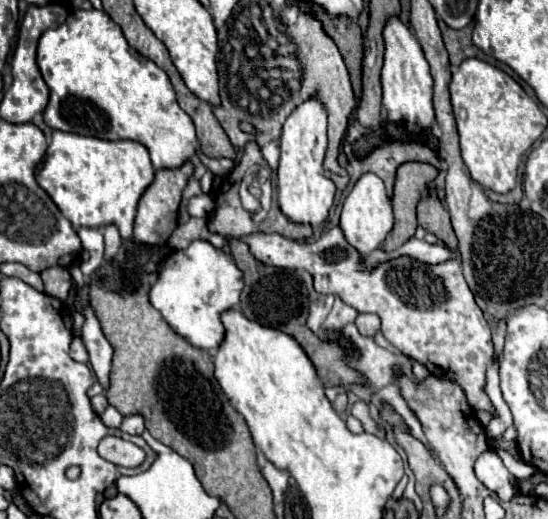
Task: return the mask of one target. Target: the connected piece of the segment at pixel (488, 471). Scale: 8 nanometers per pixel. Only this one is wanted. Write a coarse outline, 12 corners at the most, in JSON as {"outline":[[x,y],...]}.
{"outline":[[492,448],[474,464],[478,480],[508,502],[516,494],[510,472]]}

